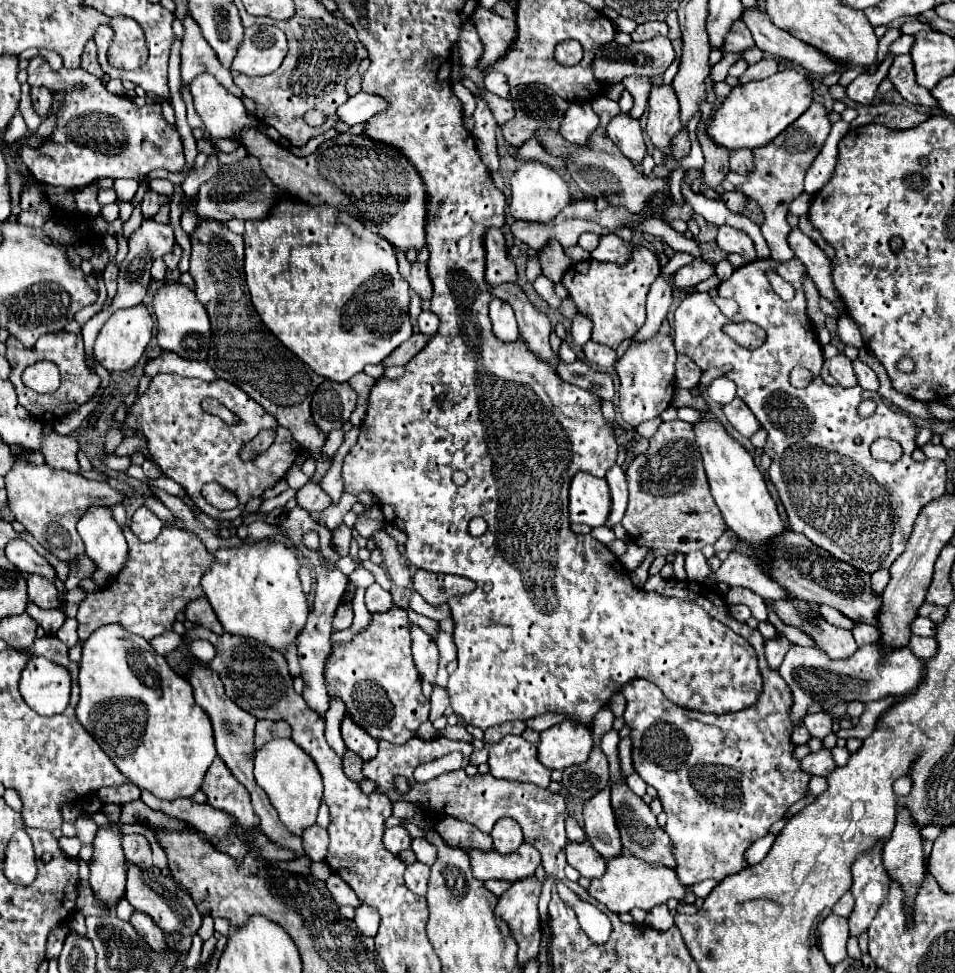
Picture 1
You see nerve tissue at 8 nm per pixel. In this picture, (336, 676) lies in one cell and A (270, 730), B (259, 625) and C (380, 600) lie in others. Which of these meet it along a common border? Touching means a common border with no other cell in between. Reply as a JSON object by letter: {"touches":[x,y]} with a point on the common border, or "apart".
{"A":"apart","B":"apart","C":{"touches":[385,610]}}

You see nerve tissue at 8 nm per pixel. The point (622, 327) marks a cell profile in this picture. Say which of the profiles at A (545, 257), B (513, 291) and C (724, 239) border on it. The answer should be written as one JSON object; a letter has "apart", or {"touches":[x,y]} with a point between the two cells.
{"A":{"touches":[566,271]},"B":"apart","C":"apart"}

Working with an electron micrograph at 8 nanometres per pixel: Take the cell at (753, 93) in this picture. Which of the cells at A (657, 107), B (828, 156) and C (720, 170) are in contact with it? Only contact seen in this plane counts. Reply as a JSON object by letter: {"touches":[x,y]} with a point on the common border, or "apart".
{"A":"apart","B":"apart","C":{"touches":[711,140]}}

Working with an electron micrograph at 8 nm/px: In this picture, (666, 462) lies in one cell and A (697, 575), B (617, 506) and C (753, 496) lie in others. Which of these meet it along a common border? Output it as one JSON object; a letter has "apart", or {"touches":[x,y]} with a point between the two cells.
{"A":{"touches":[692,551]},"B":{"touches":[627,495]},"C":{"touches":[706,477]}}

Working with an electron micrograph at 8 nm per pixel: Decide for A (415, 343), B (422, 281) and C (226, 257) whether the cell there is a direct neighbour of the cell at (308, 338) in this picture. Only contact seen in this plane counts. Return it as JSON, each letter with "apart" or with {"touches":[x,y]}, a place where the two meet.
{"A":{"touches":[397,347]},"B":{"touches":[407,283]},"C":{"touches":[265,324]}}

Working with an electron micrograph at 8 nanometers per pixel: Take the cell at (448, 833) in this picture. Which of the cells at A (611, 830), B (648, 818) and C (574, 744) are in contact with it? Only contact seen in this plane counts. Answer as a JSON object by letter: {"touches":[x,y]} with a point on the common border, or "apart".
{"A":"apart","B":"apart","C":"apart"}

